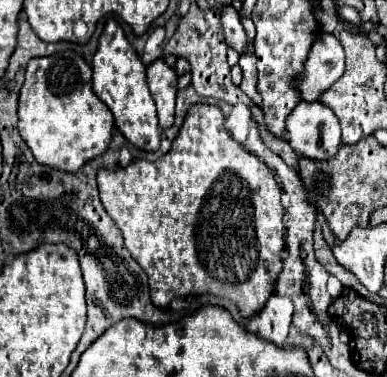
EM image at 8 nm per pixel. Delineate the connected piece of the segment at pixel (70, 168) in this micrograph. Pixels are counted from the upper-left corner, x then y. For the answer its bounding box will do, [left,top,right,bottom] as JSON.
[18,50,114,172]

